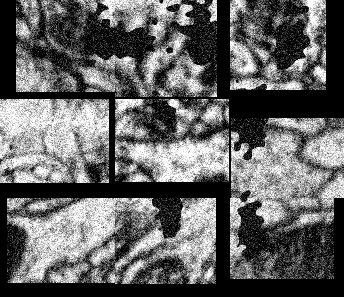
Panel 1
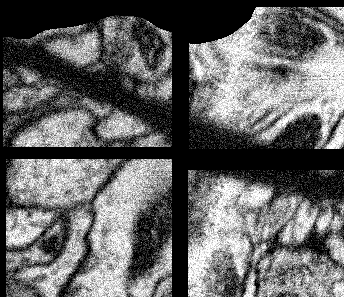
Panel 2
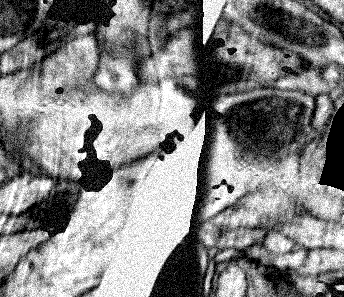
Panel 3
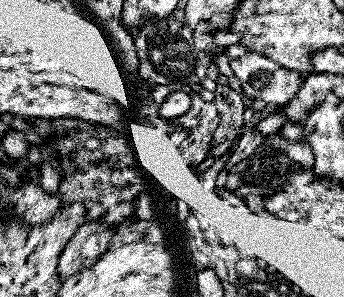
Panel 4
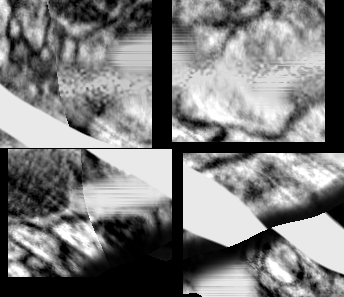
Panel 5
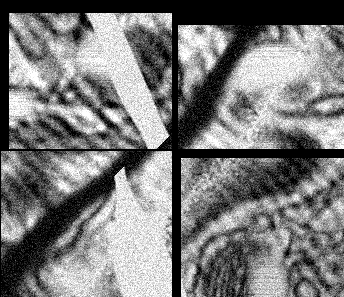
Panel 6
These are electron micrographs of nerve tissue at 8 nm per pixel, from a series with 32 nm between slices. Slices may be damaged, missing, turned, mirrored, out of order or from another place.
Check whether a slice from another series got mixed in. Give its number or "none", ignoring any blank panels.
4

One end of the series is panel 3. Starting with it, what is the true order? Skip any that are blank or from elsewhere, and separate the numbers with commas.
3, 5, 2, 6, 1

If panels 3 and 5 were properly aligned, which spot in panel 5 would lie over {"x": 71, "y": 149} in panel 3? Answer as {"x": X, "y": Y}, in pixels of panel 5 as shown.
{"x": 135, "y": 142}

